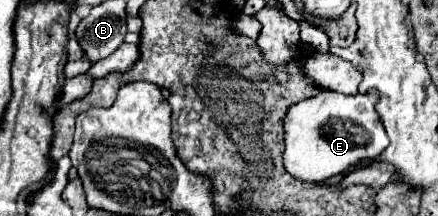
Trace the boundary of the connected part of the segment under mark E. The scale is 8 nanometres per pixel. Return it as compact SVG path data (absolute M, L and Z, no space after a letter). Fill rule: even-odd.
M320 88L320 92L308 100L300 100L288 106L284 114L284 170L304 182L324 182L330 176L350 170L362 158L374 158L388 146L388 134L380 124L376 112L378 92L366 94L342 94L336 90Z

